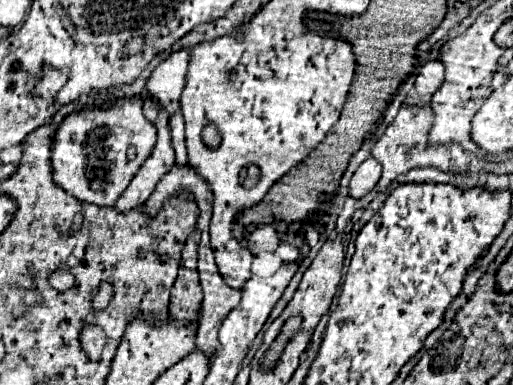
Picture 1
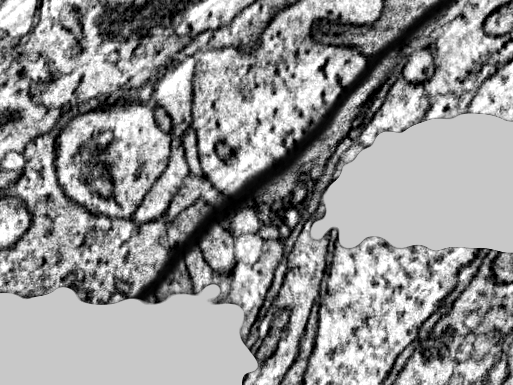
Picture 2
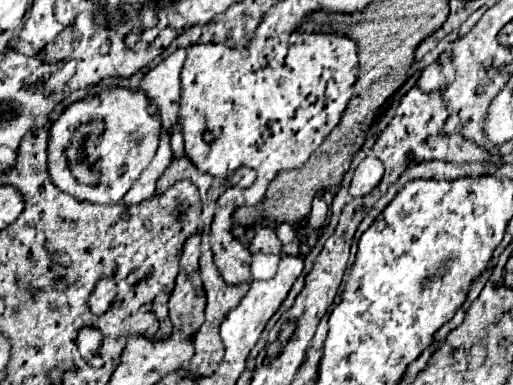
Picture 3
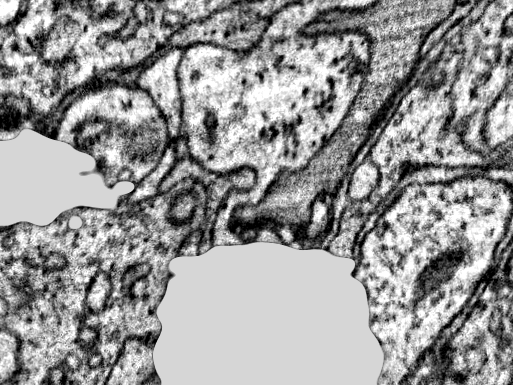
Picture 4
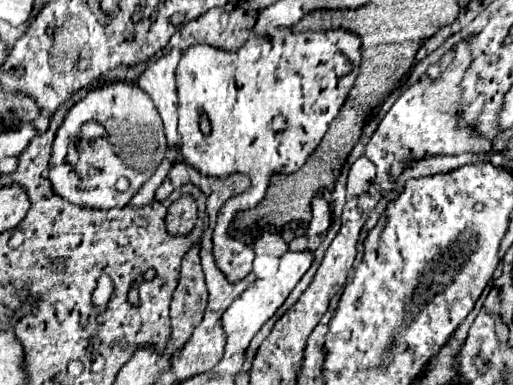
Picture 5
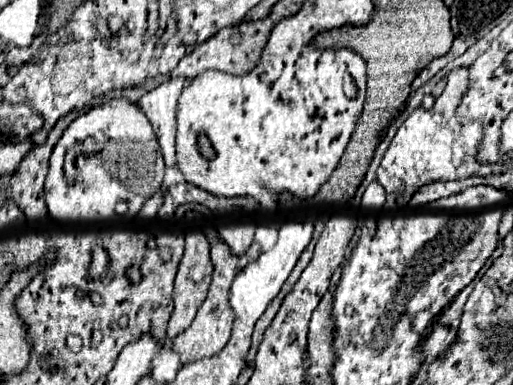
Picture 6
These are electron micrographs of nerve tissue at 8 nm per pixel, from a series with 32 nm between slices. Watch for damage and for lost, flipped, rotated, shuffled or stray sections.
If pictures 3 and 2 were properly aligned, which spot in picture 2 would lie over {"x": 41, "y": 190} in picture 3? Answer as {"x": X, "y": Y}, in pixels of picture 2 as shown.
{"x": 51, "y": 199}

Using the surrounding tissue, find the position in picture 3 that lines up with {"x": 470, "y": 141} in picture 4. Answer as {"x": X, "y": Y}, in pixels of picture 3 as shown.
{"x": 478, "y": 133}

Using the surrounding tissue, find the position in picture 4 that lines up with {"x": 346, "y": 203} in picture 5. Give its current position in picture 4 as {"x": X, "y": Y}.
{"x": 348, "y": 208}

